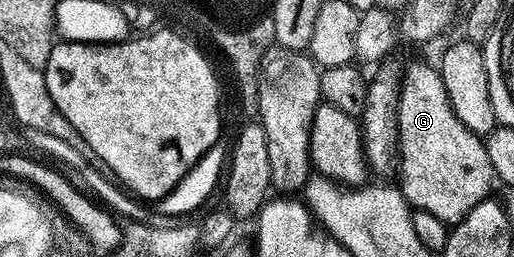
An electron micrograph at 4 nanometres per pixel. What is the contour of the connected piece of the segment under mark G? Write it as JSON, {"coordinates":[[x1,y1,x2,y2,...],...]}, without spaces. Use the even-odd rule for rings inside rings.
{"coordinates":[[414,62,400,77,398,88,398,158,396,170,402,173,400,189,407,202,416,210,432,212,432,216,440,216,447,224,457,224,476,208,476,204,487,201,491,197,490,189,496,186,496,175,492,168,492,160,488,160,485,141,472,133,452,112,452,104,448,100,448,92,444,88,439,67,429,66,426,62]]}

